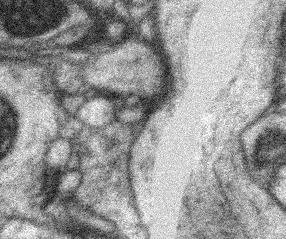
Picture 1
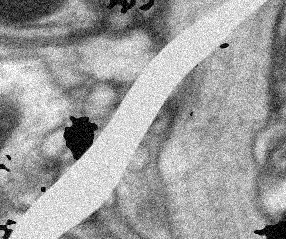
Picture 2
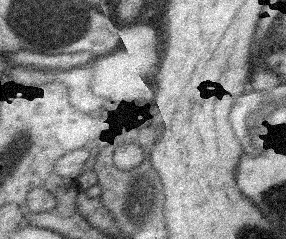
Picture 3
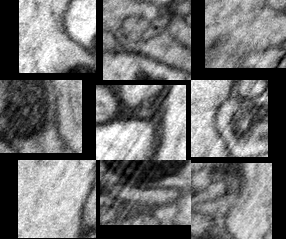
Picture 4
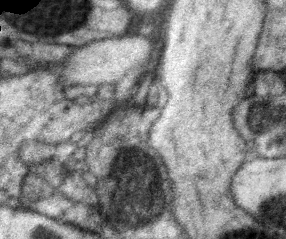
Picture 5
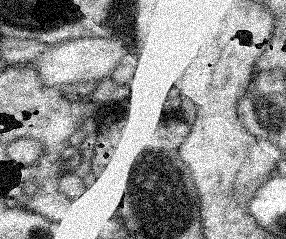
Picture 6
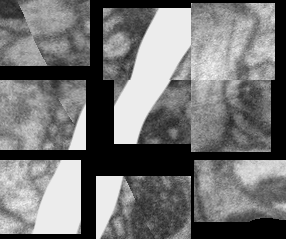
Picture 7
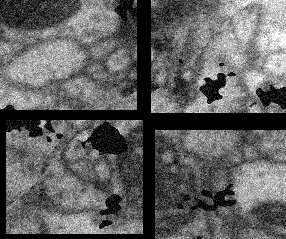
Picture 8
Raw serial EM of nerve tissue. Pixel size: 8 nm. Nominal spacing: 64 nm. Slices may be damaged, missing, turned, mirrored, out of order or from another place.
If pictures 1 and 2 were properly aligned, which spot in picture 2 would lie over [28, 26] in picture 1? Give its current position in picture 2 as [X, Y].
[19, 11]

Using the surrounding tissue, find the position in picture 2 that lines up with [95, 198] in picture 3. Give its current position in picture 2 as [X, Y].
[111, 204]

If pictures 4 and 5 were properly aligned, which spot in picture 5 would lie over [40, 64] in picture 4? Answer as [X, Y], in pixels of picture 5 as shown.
[212, 231]

